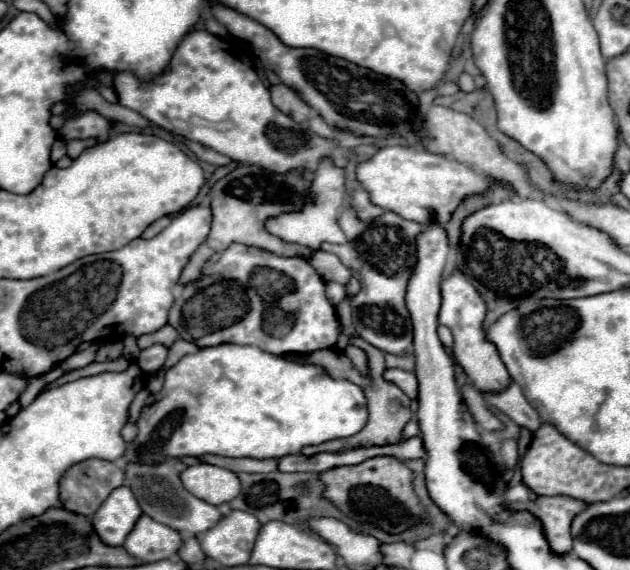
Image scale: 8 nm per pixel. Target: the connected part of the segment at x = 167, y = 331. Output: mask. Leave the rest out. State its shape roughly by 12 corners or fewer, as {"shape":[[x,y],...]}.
{"shape":[[170,324],[138,338],[138,348],[162,344],[170,348],[178,338]]}

